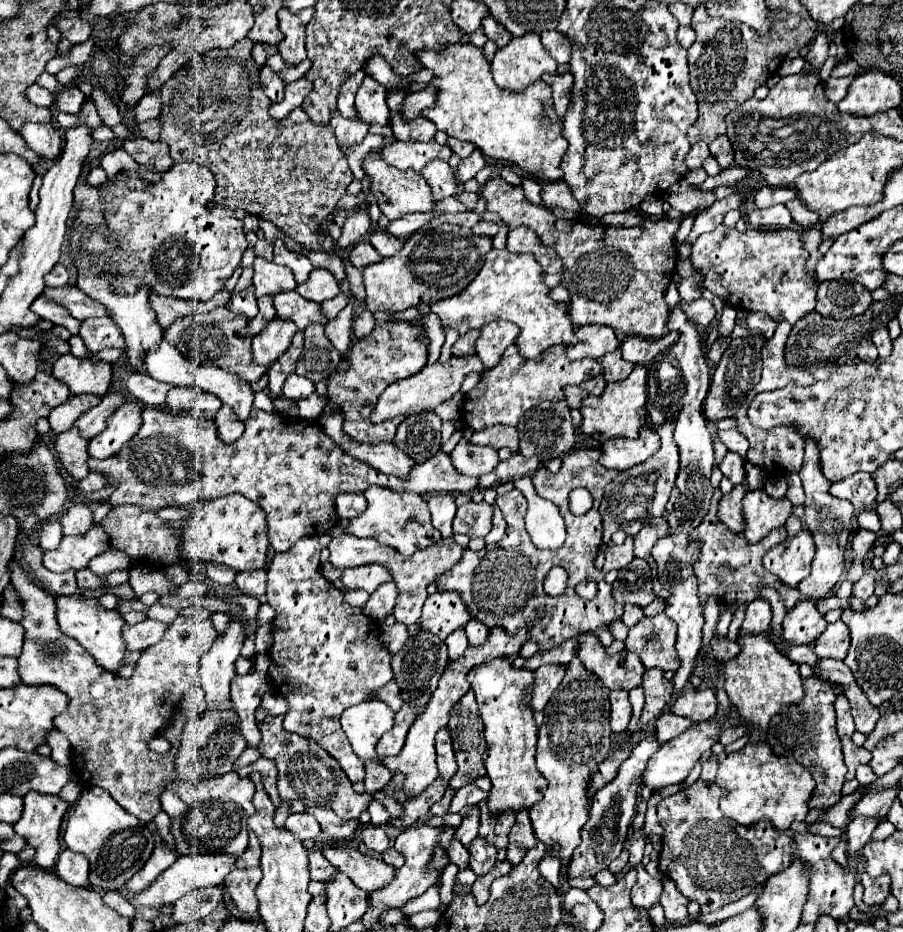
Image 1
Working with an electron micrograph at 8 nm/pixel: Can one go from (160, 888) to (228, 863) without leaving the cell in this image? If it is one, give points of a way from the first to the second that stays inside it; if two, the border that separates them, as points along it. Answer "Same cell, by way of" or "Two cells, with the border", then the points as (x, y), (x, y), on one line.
Same cell, by way of (216, 875)

